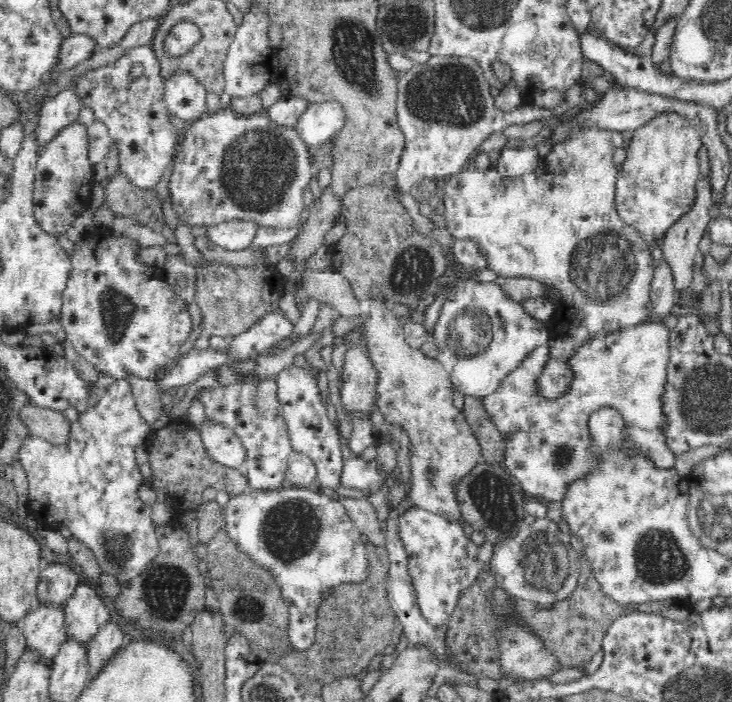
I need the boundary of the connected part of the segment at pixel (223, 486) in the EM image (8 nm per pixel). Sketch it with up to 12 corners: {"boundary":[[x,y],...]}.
{"boundary":[[191,424],[164,425],[146,447],[148,484],[178,514],[207,486],[248,489],[238,469],[208,456]]}

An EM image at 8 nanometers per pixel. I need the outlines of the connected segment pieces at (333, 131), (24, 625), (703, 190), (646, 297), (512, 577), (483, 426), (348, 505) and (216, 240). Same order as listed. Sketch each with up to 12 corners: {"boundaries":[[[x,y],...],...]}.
{"boundaries":[[[310,103],[293,128],[312,151],[345,123],[340,103]],[[36,606],[16,626],[50,666],[67,641],[62,607]],[[697,153],[700,176],[690,210],[663,236],[661,249],[674,277],[674,292],[692,282],[699,242],[707,232],[710,207],[710,158]],[[570,126],[542,174],[468,167],[442,206],[554,304],[536,395],[650,322],[654,254],[618,214],[622,133]],[[547,517],[493,544],[508,594],[548,606],[578,586],[580,555]],[[464,396],[463,413],[481,460],[502,465],[504,439],[483,403]],[[341,497],[358,532],[385,547],[375,510],[367,497]],[[219,221],[206,237],[226,250],[251,246],[261,232],[252,221]]]}

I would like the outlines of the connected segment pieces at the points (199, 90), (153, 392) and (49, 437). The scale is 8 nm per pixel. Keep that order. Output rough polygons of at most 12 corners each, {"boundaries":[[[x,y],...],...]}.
{"boundaries":[[[192,76],[165,84],[166,113],[190,124],[207,110],[207,91]],[[132,374],[130,384],[134,402],[146,423],[162,418],[159,386],[154,379]],[[32,402],[18,419],[29,435],[66,442],[70,422],[61,411]]]}

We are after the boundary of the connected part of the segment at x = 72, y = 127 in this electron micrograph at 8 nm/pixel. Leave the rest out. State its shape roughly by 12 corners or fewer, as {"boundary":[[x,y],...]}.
{"boundary":[[79,120],[40,154],[34,218],[64,234],[89,208],[97,169]]}

